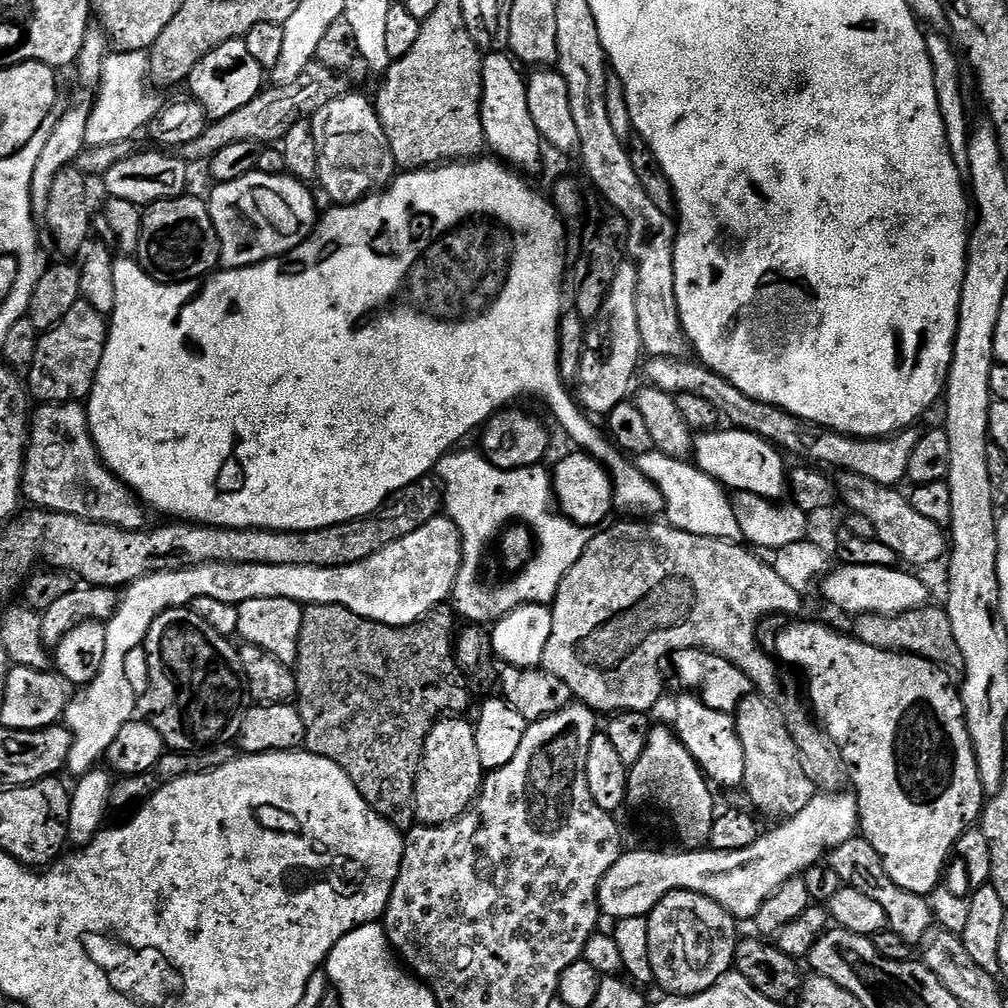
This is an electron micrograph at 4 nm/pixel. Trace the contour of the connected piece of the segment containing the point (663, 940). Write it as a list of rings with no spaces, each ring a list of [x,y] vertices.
[[[671,892],[666,894],[666,898],[662,898],[662,902],[658,902],[658,906],[654,906],[654,910],[648,915],[648,929],[650,930],[650,966],[652,967],[652,978],[655,987],[661,988],[661,993],[670,996],[697,996],[706,990],[710,990],[722,977],[727,976],[733,971],[734,961],[736,959],[736,945],[738,943],[738,935],[732,927],[738,924],[737,917],[731,916],[725,908],[718,902],[714,902],[714,898],[706,898],[706,894],[698,894],[697,892]]]

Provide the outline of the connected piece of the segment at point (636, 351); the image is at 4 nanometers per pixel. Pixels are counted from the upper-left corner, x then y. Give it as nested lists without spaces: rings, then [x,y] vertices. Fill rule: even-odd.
[[[622,266],[614,278],[604,308],[591,325],[578,381],[578,400],[589,413],[606,414],[625,403],[633,391],[632,379],[641,367],[644,343],[638,328],[638,290],[640,274],[635,267]],[[632,388],[632,389],[631,389]],[[628,391],[629,396],[628,396]]]

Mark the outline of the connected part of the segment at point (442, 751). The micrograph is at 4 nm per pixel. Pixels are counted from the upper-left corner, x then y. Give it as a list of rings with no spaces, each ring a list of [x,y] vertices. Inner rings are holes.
[[[441,718],[428,731],[424,759],[416,776],[415,819],[421,825],[450,824],[463,816],[480,796],[486,770],[478,758],[476,730],[464,718]]]

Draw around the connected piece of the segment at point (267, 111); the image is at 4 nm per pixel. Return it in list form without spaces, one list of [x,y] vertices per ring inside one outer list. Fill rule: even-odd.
[[[313,62],[310,66],[306,66],[306,70],[302,70],[302,74],[298,74],[296,81],[265,87],[250,102],[246,102],[246,106],[242,106],[242,110],[234,110],[234,114],[226,114],[226,118],[221,120],[212,120],[208,128],[202,132],[201,137],[196,138],[194,142],[186,142],[186,146],[182,146],[178,150],[178,155],[181,160],[195,166],[199,160],[201,162],[211,160],[214,154],[218,154],[218,150],[223,150],[234,142],[258,142],[262,146],[275,145],[286,134],[286,130],[290,130],[290,126],[294,126],[300,120],[308,120],[315,116],[318,110],[322,110],[327,104],[337,100],[339,96],[345,95],[346,88],[344,87],[346,87],[344,77],[338,75],[334,70],[330,70],[325,64]]]

